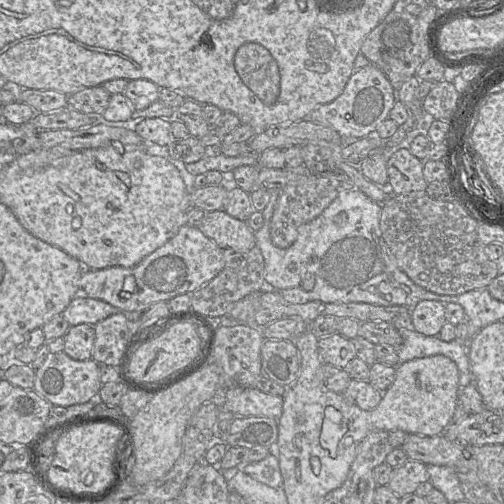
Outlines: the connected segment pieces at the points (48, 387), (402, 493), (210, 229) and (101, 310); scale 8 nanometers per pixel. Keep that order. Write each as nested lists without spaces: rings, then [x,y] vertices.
[[[64,351],[49,353],[44,363],[35,374],[34,390],[53,406],[70,406],[96,401],[102,386],[100,365],[92,358],[75,360]]]
[[[409,459],[403,465],[393,468],[387,485],[399,498],[403,498],[413,494],[426,481],[430,481],[426,464]]]
[[[224,210],[206,213],[199,229],[222,249],[246,252],[256,246],[255,233],[247,222],[230,216]]]
[[[78,294],[71,300],[62,315],[70,326],[82,323],[94,326],[119,311],[117,307],[103,300]]]

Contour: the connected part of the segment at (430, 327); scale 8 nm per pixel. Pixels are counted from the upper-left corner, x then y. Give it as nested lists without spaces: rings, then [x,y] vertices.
[[[422,300],[410,308],[414,329],[426,336],[439,336],[446,321],[445,303]]]

